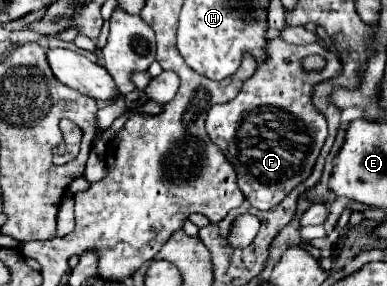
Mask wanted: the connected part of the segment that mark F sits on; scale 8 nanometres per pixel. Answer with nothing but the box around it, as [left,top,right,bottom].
[206,37,340,209]

